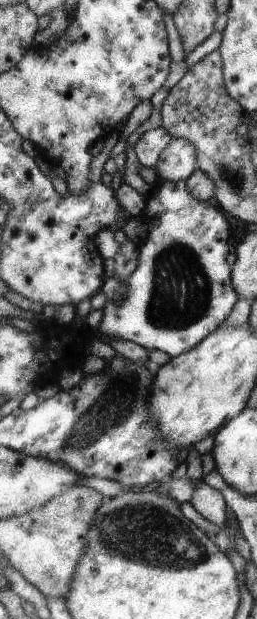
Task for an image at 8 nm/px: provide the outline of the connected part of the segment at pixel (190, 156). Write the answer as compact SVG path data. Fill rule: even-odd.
M185 138L174 139L153 168L158 181L187 181L198 170L197 150Z

